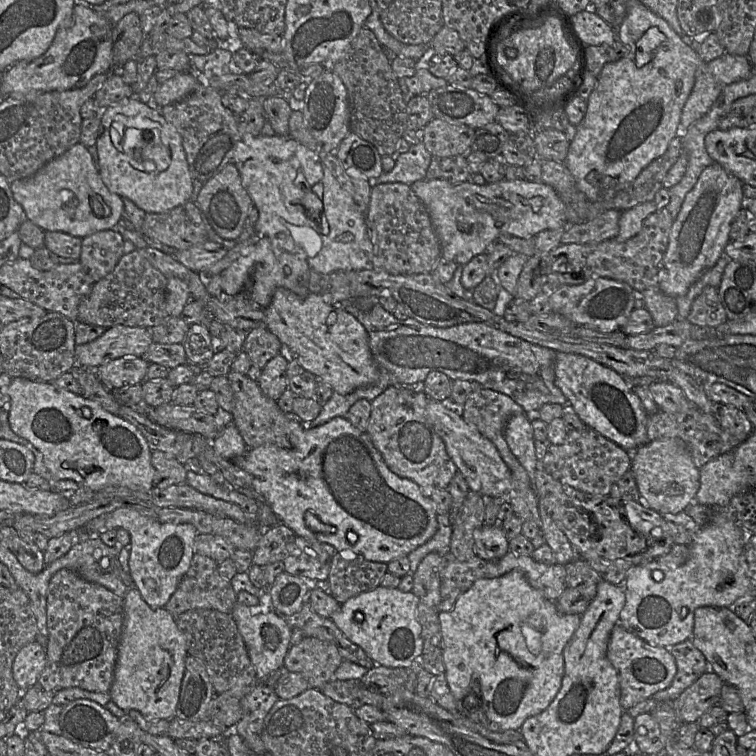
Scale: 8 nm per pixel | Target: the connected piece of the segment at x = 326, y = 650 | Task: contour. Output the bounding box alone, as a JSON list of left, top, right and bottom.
[284,636,343,690]

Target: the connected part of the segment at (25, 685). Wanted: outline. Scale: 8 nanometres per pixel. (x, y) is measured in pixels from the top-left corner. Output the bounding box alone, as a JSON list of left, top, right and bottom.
[13,641,46,691]

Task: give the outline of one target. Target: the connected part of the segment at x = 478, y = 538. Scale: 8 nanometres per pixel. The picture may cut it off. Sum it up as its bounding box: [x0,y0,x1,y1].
[474,525,509,560]

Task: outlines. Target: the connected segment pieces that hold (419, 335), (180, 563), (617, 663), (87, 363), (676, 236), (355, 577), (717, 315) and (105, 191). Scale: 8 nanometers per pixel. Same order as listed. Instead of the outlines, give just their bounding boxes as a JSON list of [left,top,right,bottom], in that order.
[[307,301,568,440],[78,506,197,608],[607,624,677,711],[75,325,152,370],[657,162,744,298],[329,552,387,605],[684,286,728,328],[10,142,124,238]]

